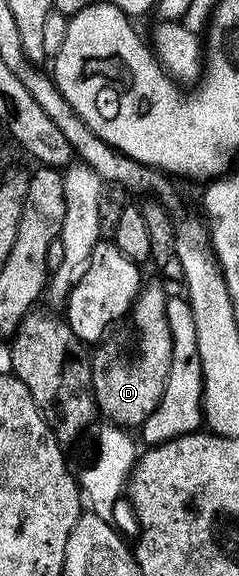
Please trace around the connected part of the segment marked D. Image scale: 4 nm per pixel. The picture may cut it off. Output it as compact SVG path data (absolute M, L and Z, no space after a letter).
M144 282L129 312L132 325L143 331L137 335L139 355L135 355L130 340L106 340L90 356L93 395L98 414L102 418L104 415L104 420L124 429L142 428L143 422L157 409L169 378L170 362L173 360L173 337L166 317L169 295L167 291L163 292L164 284L159 283Z

